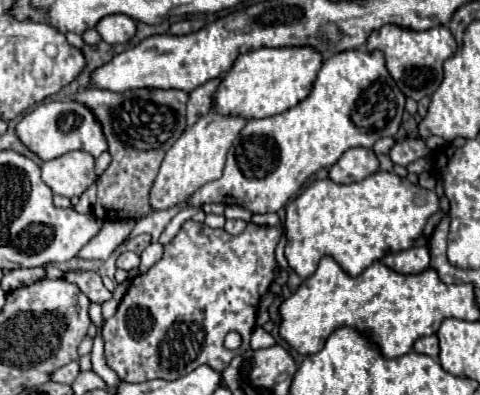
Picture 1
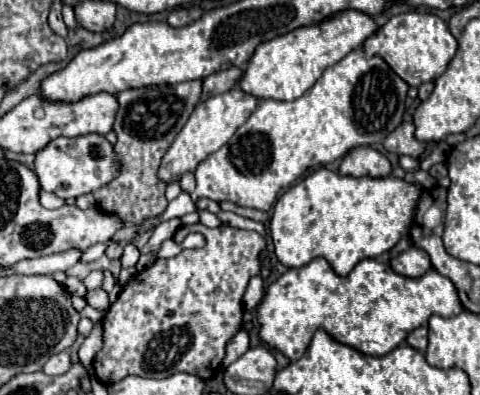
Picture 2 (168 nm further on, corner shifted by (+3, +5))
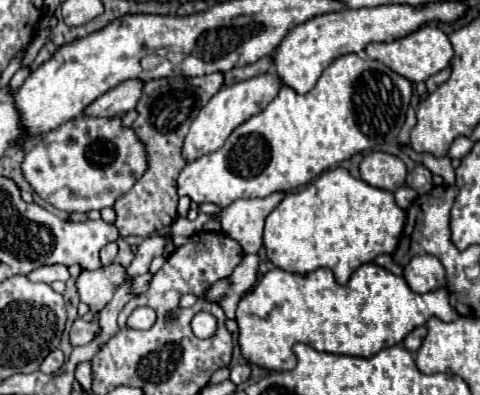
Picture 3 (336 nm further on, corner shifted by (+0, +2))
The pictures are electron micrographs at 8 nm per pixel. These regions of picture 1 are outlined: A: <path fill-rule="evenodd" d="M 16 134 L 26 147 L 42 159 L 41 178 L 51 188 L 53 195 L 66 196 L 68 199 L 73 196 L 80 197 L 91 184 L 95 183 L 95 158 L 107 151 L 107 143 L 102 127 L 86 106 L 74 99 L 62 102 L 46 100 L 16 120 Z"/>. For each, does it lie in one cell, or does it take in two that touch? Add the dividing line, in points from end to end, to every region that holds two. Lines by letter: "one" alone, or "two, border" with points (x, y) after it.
A: two, border (94, 158), (86, 151), (78, 149), (43, 161)

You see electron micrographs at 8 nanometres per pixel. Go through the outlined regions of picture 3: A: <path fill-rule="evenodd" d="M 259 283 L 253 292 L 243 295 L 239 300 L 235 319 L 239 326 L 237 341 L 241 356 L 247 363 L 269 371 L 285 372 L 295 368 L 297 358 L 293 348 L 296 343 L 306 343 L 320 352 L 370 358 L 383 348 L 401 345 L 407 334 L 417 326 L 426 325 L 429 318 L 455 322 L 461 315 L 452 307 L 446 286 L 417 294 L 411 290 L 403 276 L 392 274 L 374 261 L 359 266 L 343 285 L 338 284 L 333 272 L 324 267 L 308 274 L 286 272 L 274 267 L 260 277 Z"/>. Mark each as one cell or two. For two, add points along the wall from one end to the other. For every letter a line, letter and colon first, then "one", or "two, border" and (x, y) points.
A: one

